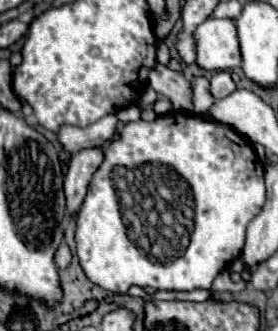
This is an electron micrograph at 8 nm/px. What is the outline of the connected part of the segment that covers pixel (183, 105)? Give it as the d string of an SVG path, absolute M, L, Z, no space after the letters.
M157 63L157 67L149 73L149 85L155 89L155 93L165 95L173 109L181 113L195 113L191 83L193 81L187 79L183 71L171 71L161 63Z

